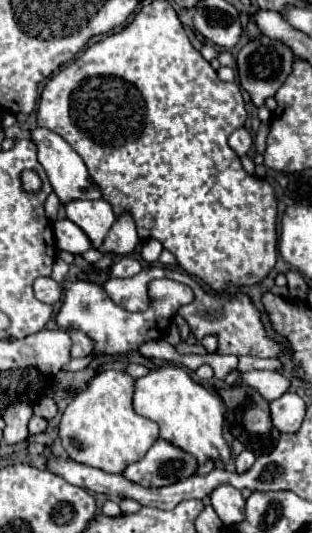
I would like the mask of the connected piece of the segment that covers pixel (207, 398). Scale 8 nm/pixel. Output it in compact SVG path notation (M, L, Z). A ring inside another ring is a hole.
M163 364L137 378L133 392L133 408L139 416L157 422L161 428L161 438L193 454L199 464L203 464L207 458L221 462L229 460L229 446L223 440L223 402L199 382L195 382L183 368Z

